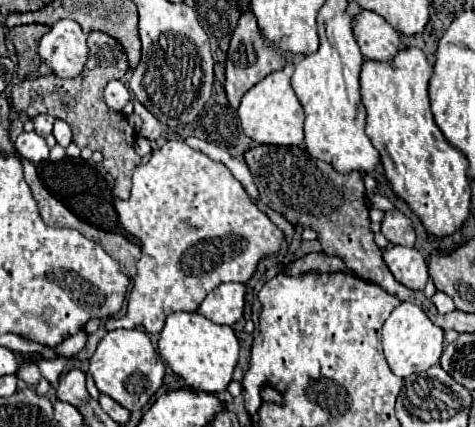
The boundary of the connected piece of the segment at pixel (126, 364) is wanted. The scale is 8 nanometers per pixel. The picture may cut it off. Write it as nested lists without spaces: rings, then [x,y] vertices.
[[[114,329],[104,335],[98,343],[96,353],[90,357],[90,369],[96,387],[100,393],[112,397],[116,403],[126,407],[128,411],[144,409],[152,395],[164,381],[164,361],[154,351],[150,337],[140,329]]]

